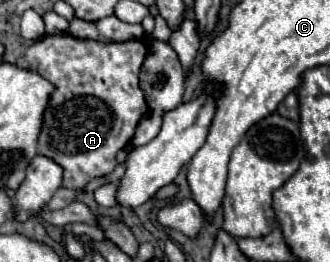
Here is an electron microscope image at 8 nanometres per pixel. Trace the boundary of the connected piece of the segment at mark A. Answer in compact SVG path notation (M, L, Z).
M62 34L44 36L16 62L22 68L40 72L46 80L56 72L52 78L56 90L44 112L38 148L40 154L64 168L64 188L84 188L94 176L116 168L118 150L130 142L140 118L148 112L144 92L138 84L146 54L148 46L144 40L94 42Z

